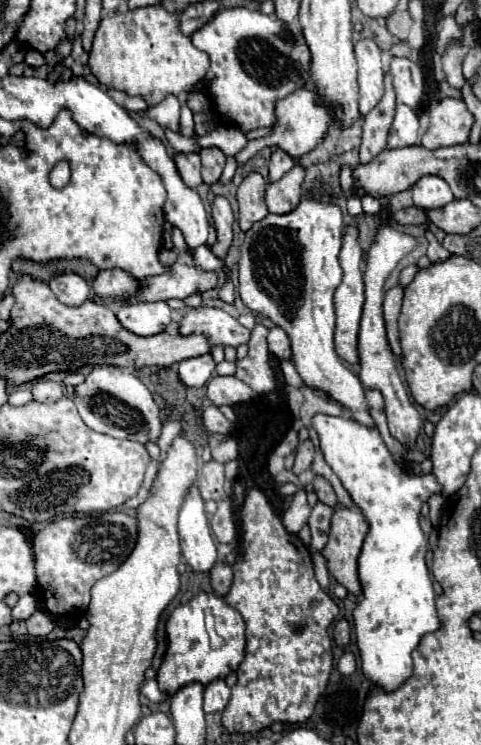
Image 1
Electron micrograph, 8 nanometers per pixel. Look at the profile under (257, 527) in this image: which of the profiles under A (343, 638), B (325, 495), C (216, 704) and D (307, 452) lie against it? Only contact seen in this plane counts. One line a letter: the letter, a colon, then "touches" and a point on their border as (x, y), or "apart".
A: touches (331, 636)
B: apart
C: touches (227, 701)
D: apart

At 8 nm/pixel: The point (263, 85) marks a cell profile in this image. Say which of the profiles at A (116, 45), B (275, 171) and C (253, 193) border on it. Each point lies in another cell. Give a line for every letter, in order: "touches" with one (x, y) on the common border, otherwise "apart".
A: touches (205, 52)
B: apart
C: apart

